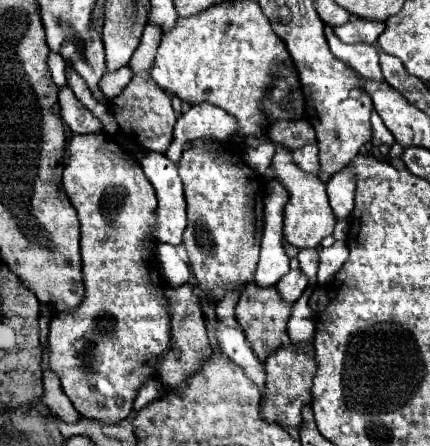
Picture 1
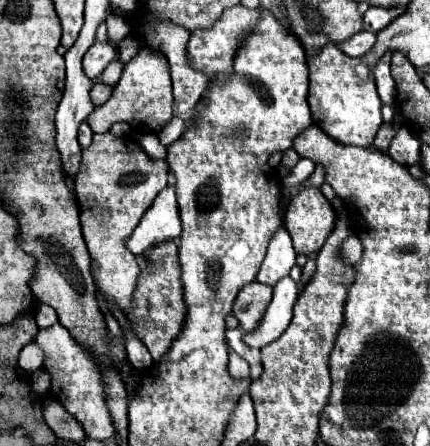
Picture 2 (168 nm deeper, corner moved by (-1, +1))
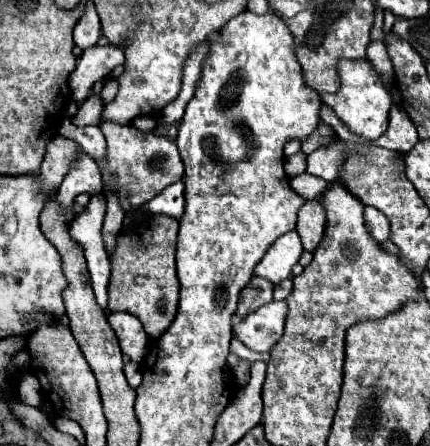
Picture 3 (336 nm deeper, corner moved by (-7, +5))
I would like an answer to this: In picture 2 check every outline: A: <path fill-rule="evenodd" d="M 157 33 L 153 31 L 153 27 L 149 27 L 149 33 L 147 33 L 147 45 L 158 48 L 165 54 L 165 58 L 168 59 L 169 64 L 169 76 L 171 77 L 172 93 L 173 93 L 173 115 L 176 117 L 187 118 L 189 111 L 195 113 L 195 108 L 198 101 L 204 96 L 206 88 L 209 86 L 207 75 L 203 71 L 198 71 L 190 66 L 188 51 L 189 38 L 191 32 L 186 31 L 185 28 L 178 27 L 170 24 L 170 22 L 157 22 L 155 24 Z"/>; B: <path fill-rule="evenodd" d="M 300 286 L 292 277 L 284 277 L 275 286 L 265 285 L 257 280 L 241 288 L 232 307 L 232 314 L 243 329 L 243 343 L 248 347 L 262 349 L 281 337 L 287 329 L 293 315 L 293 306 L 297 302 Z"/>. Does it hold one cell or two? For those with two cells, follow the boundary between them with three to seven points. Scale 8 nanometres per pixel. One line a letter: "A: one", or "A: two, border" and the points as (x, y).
A: one
B: two, border (272, 286), (270, 301), (261, 318), (252, 330), (244, 333)

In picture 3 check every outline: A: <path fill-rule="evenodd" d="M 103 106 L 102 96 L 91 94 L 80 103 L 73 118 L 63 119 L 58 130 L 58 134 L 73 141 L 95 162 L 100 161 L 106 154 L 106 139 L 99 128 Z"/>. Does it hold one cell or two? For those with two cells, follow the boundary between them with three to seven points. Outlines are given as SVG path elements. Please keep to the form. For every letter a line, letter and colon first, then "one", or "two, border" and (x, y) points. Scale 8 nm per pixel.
A: two, border (72, 118), (71, 120), (78, 125), (98, 125)

